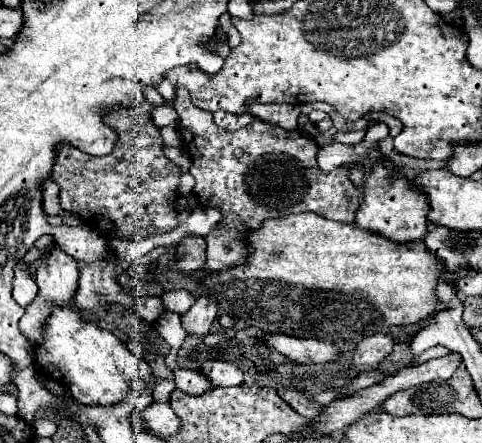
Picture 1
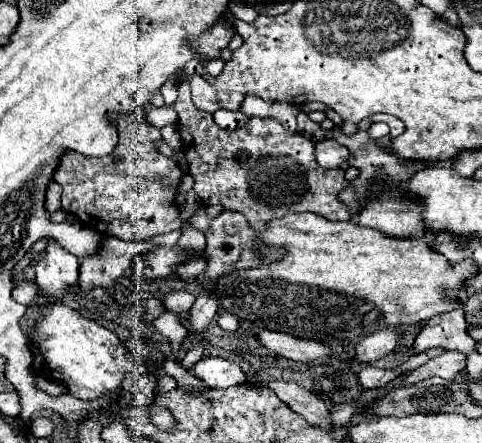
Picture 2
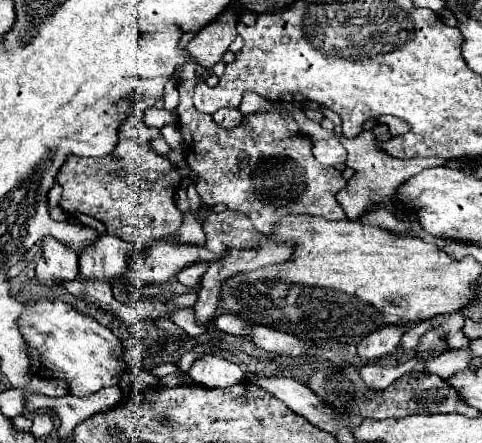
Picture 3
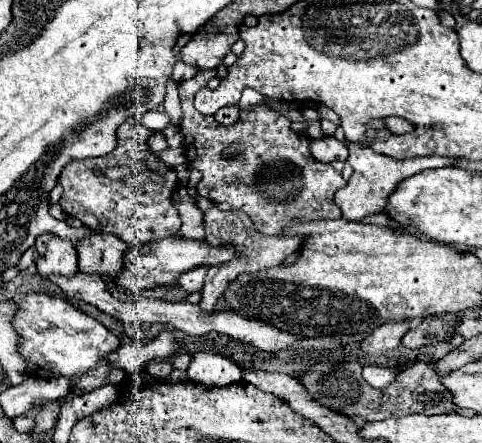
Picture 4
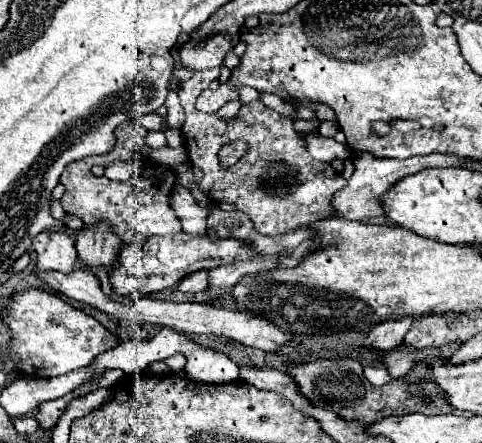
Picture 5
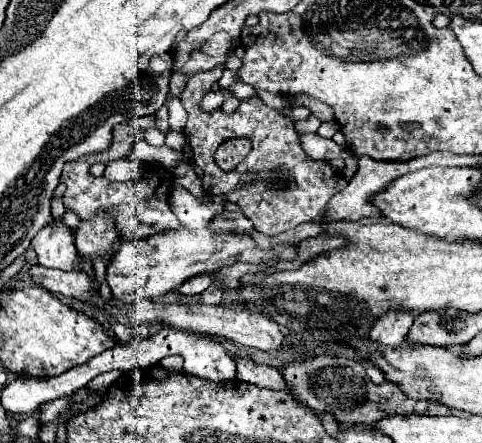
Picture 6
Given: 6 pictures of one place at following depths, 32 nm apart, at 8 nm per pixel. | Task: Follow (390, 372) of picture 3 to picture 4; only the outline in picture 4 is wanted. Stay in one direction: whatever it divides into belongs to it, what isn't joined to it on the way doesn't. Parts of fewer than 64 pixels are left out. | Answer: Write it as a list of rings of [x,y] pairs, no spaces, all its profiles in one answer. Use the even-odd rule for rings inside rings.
[[[364,366],[364,378],[370,386],[382,388],[382,386],[388,386],[390,382],[394,382],[396,374],[388,366]]]

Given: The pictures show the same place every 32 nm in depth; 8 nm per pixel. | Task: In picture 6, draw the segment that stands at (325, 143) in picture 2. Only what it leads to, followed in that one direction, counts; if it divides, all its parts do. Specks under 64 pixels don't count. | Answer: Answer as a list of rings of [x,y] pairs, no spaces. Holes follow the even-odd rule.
[[[300,134],[300,144],[314,160],[336,160],[348,156],[348,152],[342,150],[334,140],[326,140],[318,134]]]

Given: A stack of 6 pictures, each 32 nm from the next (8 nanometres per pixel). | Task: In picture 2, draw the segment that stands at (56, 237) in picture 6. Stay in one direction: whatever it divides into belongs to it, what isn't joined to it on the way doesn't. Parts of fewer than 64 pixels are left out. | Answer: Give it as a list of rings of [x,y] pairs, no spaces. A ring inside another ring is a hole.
[[[48,240],[42,258],[36,264],[36,284],[42,292],[64,296],[78,282],[78,258],[64,250],[56,240]]]

